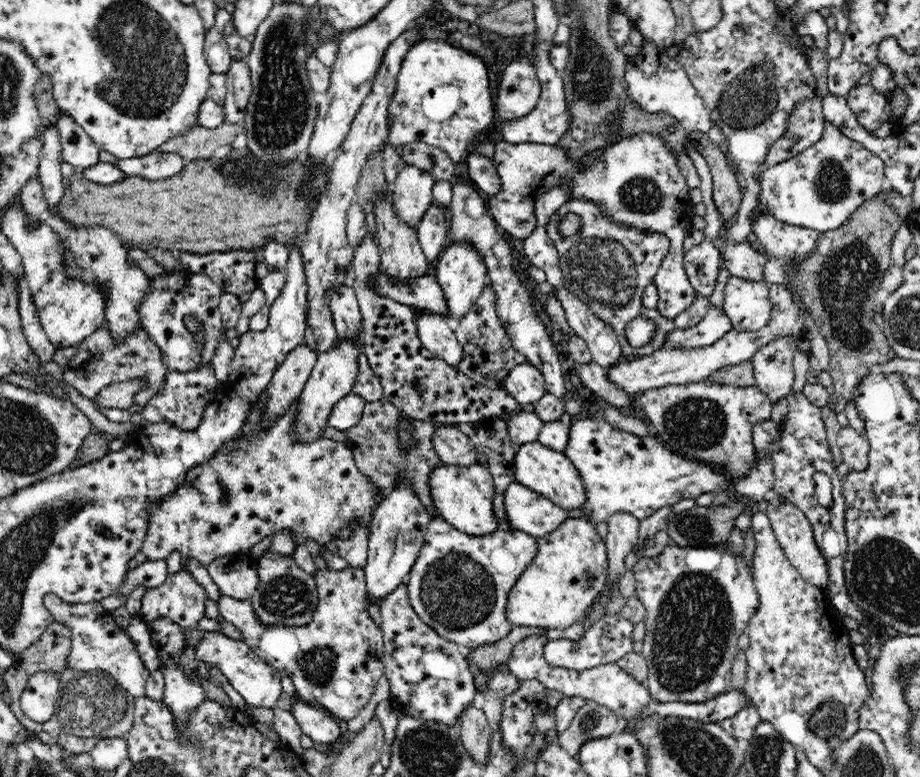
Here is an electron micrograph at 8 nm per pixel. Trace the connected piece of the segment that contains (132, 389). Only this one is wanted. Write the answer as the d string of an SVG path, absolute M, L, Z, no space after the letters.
M142 379L114 383L100 390L93 399L94 404L97 407L128 409L135 404L133 398L136 392L146 387L146 382Z

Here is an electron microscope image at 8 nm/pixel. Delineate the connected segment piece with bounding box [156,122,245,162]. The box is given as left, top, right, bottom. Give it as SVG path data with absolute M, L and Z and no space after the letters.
M223 123L214 129L196 126L192 131L180 137L170 138L156 150L160 152L176 152L187 162L198 159L209 159L216 148L231 146L234 140L244 134L241 124Z

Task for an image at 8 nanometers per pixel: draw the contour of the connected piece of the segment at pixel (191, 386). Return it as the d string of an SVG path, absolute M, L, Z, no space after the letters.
M212 364L192 372L169 371L164 378L164 388L143 405L141 416L144 423L168 423L172 427L186 431L196 429L206 406L216 400L219 385Z

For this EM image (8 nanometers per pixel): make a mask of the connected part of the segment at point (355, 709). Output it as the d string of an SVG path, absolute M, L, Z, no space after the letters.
M348 567L343 570L318 569L313 577L317 584L318 606L309 623L302 626L264 624L254 613L251 601L238 601L225 596L222 592L218 609L221 618L231 622L240 630L244 642L260 658L263 658L264 662L272 665L282 677L288 676L292 680L297 694L305 702L317 701L336 718L348 722L362 712L362 708L368 704L380 676L385 674L383 632L381 627L372 621L368 613L370 603L366 592L366 575L362 567Z

